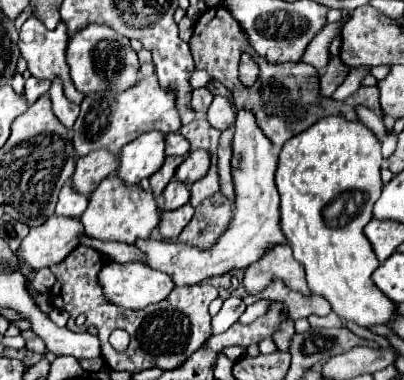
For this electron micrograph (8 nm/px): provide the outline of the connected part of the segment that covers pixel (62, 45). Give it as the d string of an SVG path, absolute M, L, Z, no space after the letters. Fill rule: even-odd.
M30 16L24 26L20 28L20 42L18 48L22 52L22 58L28 62L28 70L32 76L40 78L40 80L54 80L54 78L62 78L62 86L64 86L64 94L70 102L80 104L84 100L84 94L78 92L68 76L68 64L66 64L66 46L68 46L68 30L66 24L58 24L56 30L48 30L40 20L36 20L34 16Z

